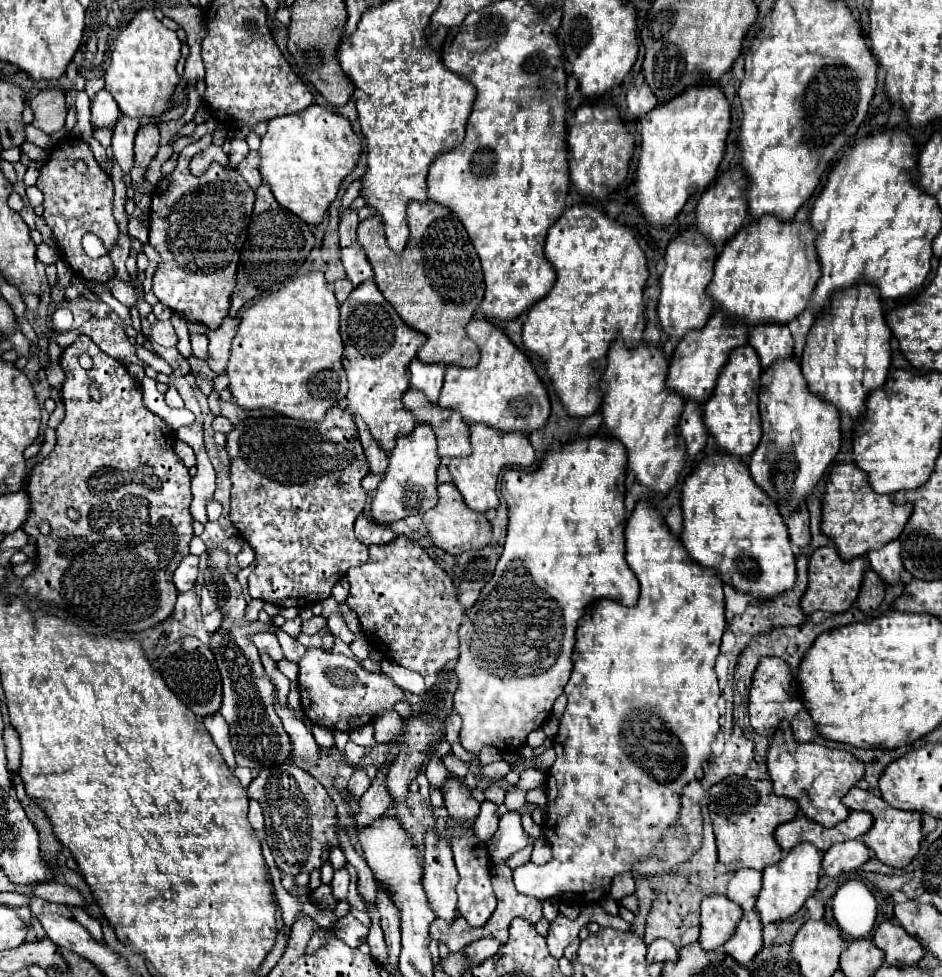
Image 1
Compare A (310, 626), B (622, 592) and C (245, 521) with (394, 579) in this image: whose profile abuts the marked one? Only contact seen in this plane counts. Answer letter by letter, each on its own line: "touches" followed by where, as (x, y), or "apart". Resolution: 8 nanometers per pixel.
A: apart
B: touches (458, 635)
C: touches (359, 564)

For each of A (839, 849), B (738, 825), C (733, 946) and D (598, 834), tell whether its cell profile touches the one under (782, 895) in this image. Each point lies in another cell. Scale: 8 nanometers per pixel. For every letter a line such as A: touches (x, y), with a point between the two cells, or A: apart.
A: touches (821, 862)
B: touches (773, 864)
C: touches (759, 916)
D: apart

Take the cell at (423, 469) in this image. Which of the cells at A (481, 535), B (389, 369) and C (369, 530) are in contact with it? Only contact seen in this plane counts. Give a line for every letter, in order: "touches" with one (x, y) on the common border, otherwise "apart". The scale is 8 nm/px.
A: touches (437, 500)
B: touches (402, 436)
C: touches (378, 523)

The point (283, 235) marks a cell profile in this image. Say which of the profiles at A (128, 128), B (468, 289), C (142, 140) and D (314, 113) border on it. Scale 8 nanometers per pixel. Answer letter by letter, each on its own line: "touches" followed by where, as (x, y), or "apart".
A: apart
B: apart
C: apart
D: touches (284, 207)

